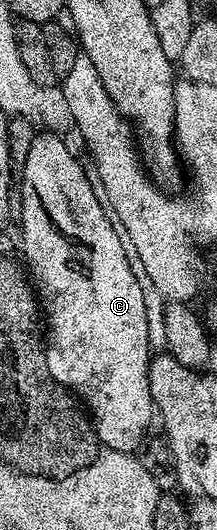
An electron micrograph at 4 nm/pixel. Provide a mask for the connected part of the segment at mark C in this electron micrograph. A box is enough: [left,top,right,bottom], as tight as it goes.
[20,132,156,454]

